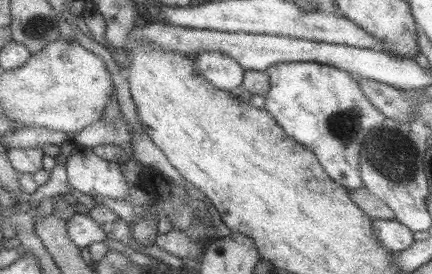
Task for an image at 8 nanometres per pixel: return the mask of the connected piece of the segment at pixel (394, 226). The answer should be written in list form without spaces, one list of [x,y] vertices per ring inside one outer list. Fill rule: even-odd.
[[[374,219],[372,233],[378,242],[388,250],[398,252],[413,245],[413,231],[400,222]]]

